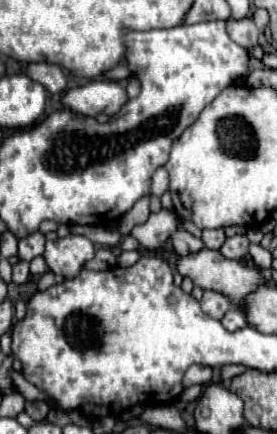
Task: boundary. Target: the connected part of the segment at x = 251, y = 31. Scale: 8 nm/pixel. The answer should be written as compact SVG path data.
M247 17L241 19L241 21L229 19L229 21L227 21L227 29L229 29L231 39L233 39L237 45L241 45L241 47L245 47L245 49L251 49L251 47L257 45L259 29L257 29L257 25L255 25L251 19L247 19Z

